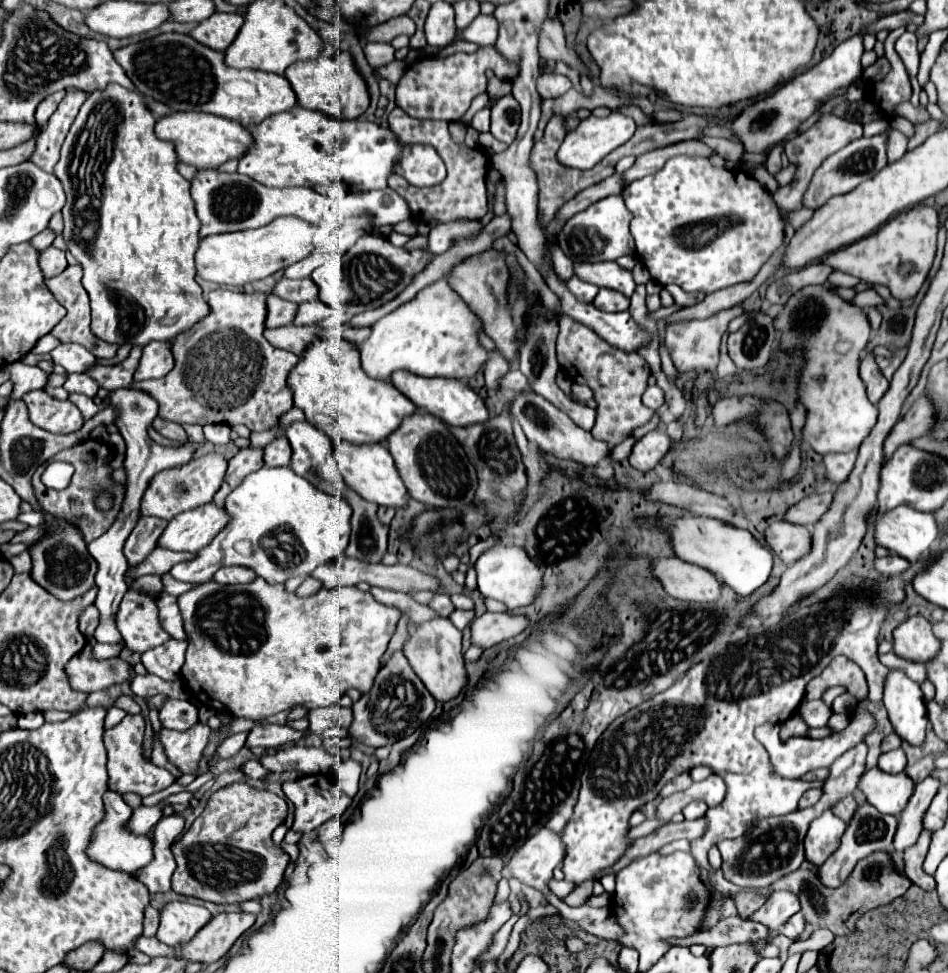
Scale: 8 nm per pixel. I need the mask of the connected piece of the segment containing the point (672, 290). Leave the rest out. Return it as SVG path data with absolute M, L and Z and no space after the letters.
M666 285L666 289L678 307L690 307L690 305L696 305L704 299L704 293L688 293L688 291L680 289L678 285Z

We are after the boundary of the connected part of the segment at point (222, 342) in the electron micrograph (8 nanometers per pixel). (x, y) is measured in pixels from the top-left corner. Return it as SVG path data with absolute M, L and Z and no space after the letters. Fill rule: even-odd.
M232 289L208 293L206 299L212 307L212 315L200 325L194 325L190 333L182 333L174 339L171 351L175 366L162 379L134 381L140 349L132 349L128 359L114 367L96 365L88 375L108 391L124 387L148 393L158 401L158 415L180 425L224 423L246 425L250 431L272 429L278 419L294 407L286 377L298 363L298 357L290 351L272 347L262 337L266 297L268 293L240 293ZM194 347L198 347L198 355L194 355Z

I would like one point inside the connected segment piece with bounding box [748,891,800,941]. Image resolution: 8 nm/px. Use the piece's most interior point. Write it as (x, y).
(781, 905)

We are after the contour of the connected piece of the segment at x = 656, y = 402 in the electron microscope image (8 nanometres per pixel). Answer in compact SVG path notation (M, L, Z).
M650 385L650 387L646 389L646 393L642 395L642 403L644 403L646 407L650 407L652 411L660 409L660 407L664 405L664 391L662 391L658 385Z

